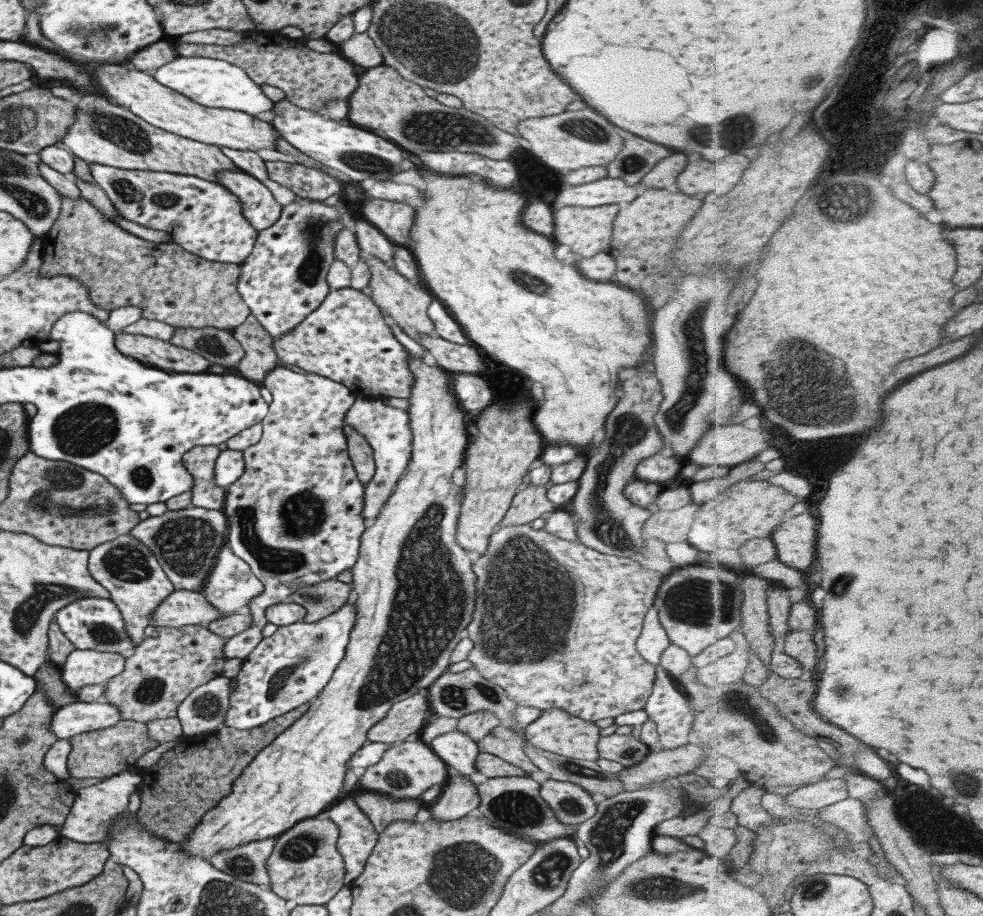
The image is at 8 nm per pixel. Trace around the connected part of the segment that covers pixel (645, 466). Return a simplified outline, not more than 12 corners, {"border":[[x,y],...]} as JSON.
{"border":[[661,452],[640,462],[640,481],[665,484],[681,471],[678,457]]}

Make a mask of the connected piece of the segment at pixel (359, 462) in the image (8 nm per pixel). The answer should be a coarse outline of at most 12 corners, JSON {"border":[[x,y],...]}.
{"border":[[353,426],[343,428],[357,477],[375,475],[373,448]]}

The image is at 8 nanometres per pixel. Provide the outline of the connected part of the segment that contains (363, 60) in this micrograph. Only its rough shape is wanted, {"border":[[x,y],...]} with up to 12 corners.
{"border":[[366,32],[354,33],[340,47],[344,58],[371,69],[383,54]]}

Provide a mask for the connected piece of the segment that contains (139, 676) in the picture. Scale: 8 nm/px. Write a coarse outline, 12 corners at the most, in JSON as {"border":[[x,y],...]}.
{"border":[[156,627],[106,684],[121,720],[175,717],[228,638]]}

